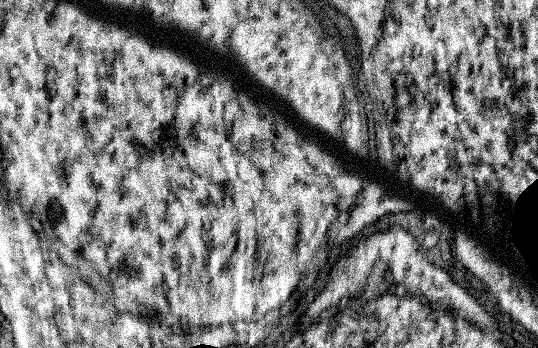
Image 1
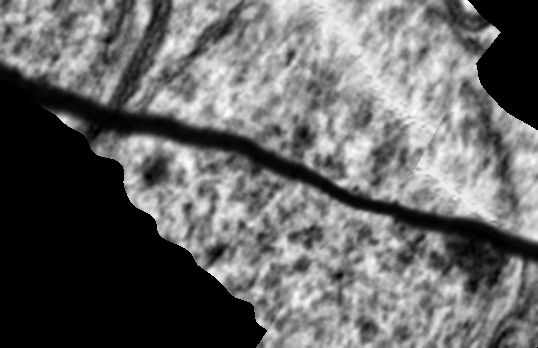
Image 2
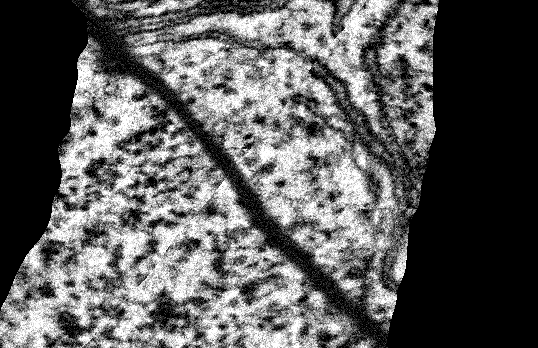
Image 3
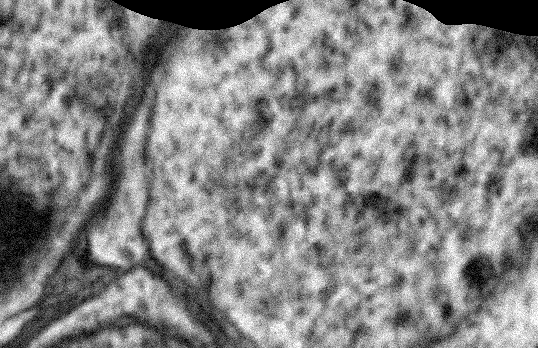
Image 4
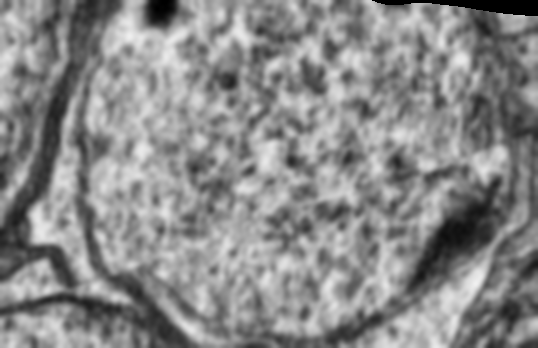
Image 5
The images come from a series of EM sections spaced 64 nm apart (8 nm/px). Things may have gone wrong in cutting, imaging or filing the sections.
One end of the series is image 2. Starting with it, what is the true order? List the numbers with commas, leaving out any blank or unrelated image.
2, 5, 3, 4, 1

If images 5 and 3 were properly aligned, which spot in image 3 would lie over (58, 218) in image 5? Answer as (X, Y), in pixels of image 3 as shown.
(301, 24)

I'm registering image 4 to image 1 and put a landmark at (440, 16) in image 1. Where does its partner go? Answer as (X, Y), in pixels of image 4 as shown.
(69, 17)

